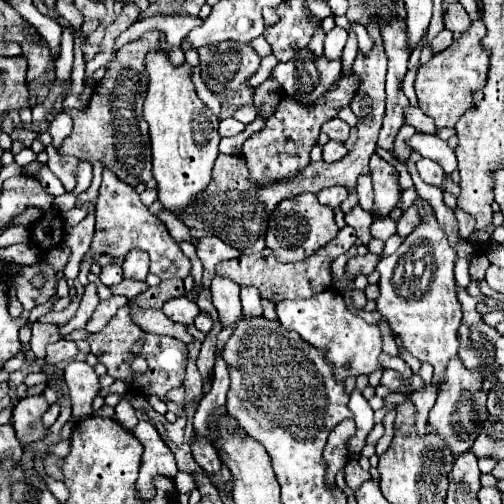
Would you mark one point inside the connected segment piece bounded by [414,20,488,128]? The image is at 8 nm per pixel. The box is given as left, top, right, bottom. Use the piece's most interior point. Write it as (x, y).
(444, 85)

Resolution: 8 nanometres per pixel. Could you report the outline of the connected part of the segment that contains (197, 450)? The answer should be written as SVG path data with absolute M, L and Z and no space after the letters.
M196 436L192 440L192 456L198 462L198 466L208 474L218 474L222 468L218 450L210 442L200 442L200 438L196 438Z

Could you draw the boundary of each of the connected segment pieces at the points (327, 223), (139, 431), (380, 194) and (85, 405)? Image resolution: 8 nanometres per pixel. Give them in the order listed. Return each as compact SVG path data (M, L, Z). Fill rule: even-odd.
M298 194L282 200L270 214L266 246L276 250L276 256L282 262L298 262L300 258L308 258L308 254L316 252L324 244L328 244L338 234L338 226L334 222L334 210L330 206L320 206L316 194Z
M140 420L132 434L142 442L144 454L142 454L142 464L140 464L140 476L138 476L138 498L146 500L154 496L154 486L152 478L162 474L168 478L174 478L178 468L174 462L174 454L170 448L162 442L160 434L156 432L154 424L148 420Z
M372 154L370 158L370 172L374 189L374 209L379 216L386 218L400 200L398 176L394 168L378 154Z
M70 362L64 368L64 380L72 396L72 420L78 422L92 414L92 400L100 390L94 368L86 362Z

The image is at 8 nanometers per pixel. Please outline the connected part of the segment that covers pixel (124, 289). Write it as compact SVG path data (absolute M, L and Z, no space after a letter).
M122 280L120 284L114 284L110 286L112 294L124 294L128 300L136 298L140 292L144 292L148 288L146 282L132 282L132 280Z

